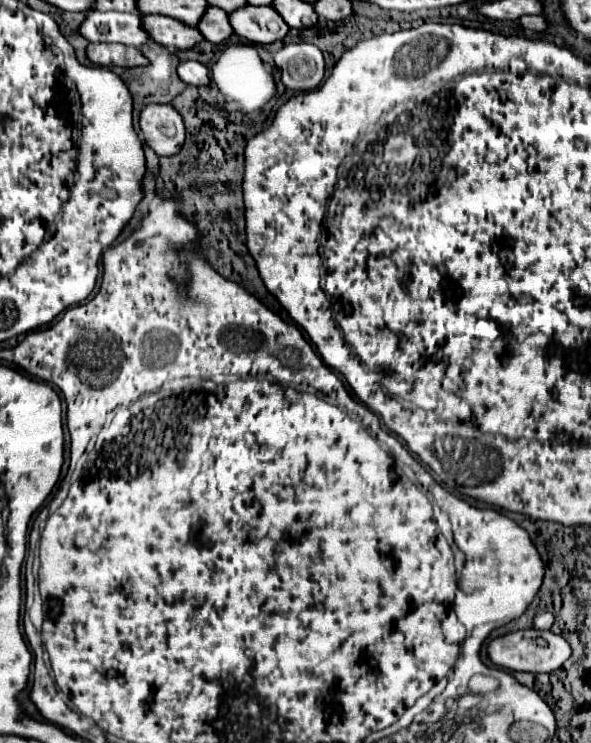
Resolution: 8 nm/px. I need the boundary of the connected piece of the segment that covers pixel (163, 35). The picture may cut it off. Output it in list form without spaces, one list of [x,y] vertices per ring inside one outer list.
[[[144,15],[142,23],[150,35],[152,41],[164,45],[164,47],[174,47],[174,49],[192,49],[204,37],[196,27],[190,27],[186,23],[178,23],[178,19],[164,17],[164,15]]]

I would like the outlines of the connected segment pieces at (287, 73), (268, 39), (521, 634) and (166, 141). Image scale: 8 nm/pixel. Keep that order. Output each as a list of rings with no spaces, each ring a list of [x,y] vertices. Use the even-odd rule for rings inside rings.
[[[308,43],[286,45],[274,55],[282,83],[294,91],[316,89],[324,77],[324,57],[318,47]]]
[[[248,5],[242,11],[230,13],[230,23],[240,37],[260,45],[270,45],[274,41],[280,41],[290,31],[286,21],[272,7]],[[272,21],[276,23],[276,31],[274,27],[270,27]]]
[[[524,629],[516,633],[508,633],[504,637],[498,637],[490,641],[488,645],[488,657],[494,665],[510,669],[510,671],[528,671],[528,673],[552,673],[560,669],[568,657],[572,655],[572,649],[568,641],[552,631],[536,631],[536,629]]]
[[[148,105],[140,113],[140,129],[160,157],[172,157],[180,153],[186,141],[186,127],[180,113],[172,105]]]

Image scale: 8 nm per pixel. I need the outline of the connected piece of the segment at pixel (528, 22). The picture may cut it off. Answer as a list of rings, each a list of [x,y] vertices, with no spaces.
[[[526,15],[520,19],[520,25],[524,29],[532,29],[532,31],[546,31],[548,29],[548,21],[542,15]]]

